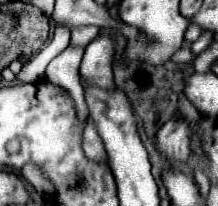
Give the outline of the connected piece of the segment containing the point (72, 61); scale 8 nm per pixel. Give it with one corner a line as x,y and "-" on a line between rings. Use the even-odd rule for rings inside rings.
68,45
46,67
46,77
50,81
54,81
56,85
64,87
72,95
72,99
76,103
76,119
78,121
82,121
82,119
88,117
86,97
84,97
84,91
82,91
80,81
78,81
78,65
82,61
82,55
84,55
84,47

